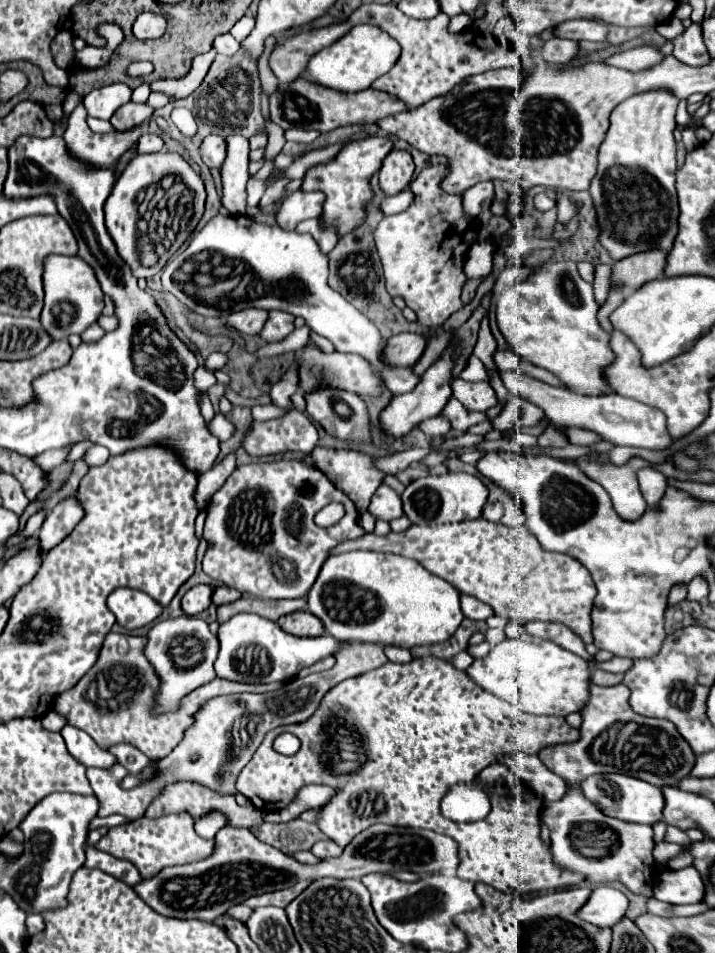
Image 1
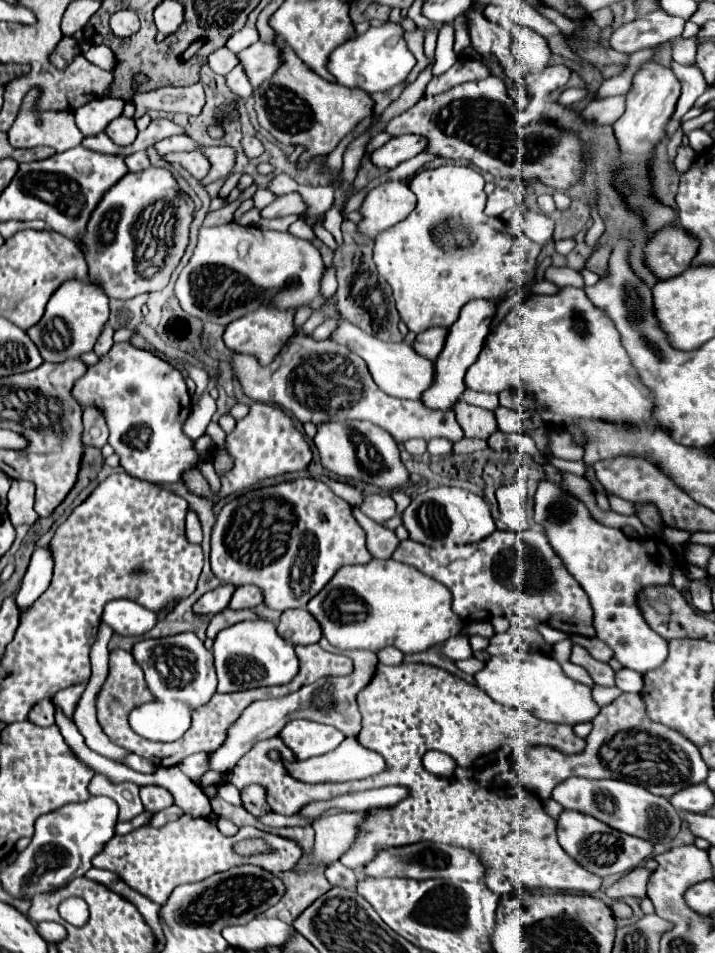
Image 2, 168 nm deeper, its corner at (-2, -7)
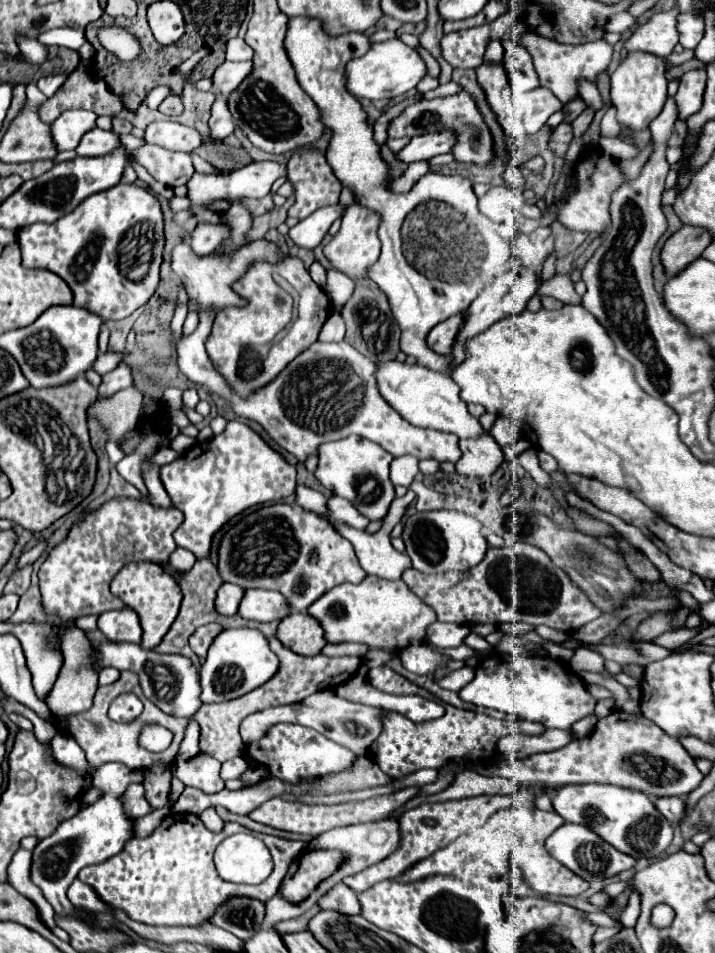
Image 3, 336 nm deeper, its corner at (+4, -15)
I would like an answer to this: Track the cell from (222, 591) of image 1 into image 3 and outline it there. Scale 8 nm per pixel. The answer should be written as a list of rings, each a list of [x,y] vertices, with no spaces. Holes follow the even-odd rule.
[[[246,590],[238,608],[238,614],[248,620],[280,620],[288,614],[288,604],[284,602],[284,596],[280,592],[272,590]]]

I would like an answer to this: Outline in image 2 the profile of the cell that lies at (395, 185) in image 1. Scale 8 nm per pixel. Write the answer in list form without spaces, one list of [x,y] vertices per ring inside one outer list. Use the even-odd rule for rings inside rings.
[[[392,180],[380,184],[364,198],[362,206],[358,208],[362,220],[356,224],[358,232],[374,240],[380,232],[392,228],[394,224],[402,222],[416,206],[416,196],[402,180]]]

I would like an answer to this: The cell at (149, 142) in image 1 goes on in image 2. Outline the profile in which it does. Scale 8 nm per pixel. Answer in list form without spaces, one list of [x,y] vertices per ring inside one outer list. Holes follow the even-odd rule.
[[[134,152],[134,154],[126,156],[126,166],[128,166],[128,170],[130,170],[130,172],[140,172],[140,170],[146,170],[146,168],[150,166],[146,152]]]

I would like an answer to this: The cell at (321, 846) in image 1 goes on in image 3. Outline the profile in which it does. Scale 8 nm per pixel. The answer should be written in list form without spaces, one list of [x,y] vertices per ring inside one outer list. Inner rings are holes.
[[[336,884],[336,888],[332,888],[332,892],[326,892],[320,900],[318,900],[320,908],[330,908],[330,910],[338,910],[342,914],[360,914],[360,904],[356,898],[356,892],[352,892],[352,888],[348,888],[346,884]]]

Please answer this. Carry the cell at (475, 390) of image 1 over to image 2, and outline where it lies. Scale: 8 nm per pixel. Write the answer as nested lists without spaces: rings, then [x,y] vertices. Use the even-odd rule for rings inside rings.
[[[458,402],[454,406],[454,412],[456,412],[456,420],[462,426],[466,438],[488,440],[490,434],[498,432],[498,424],[490,410],[484,410],[484,408],[466,404],[466,402]]]

